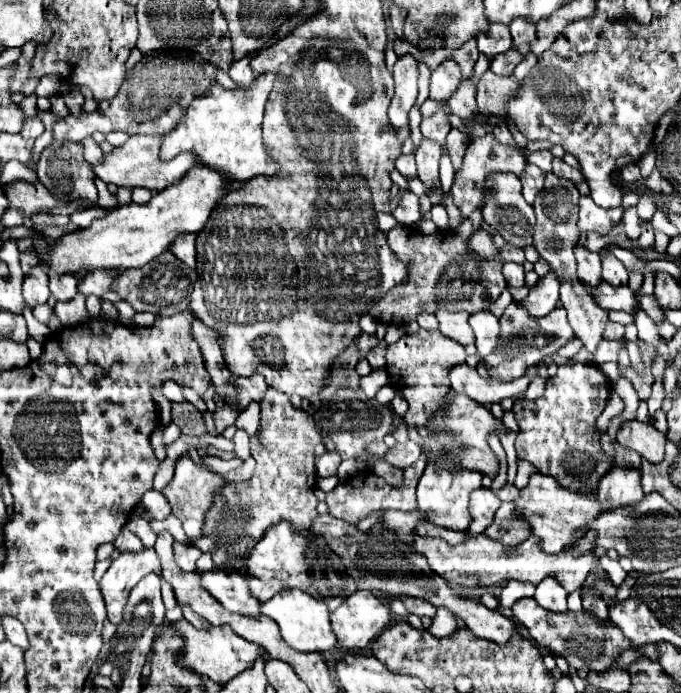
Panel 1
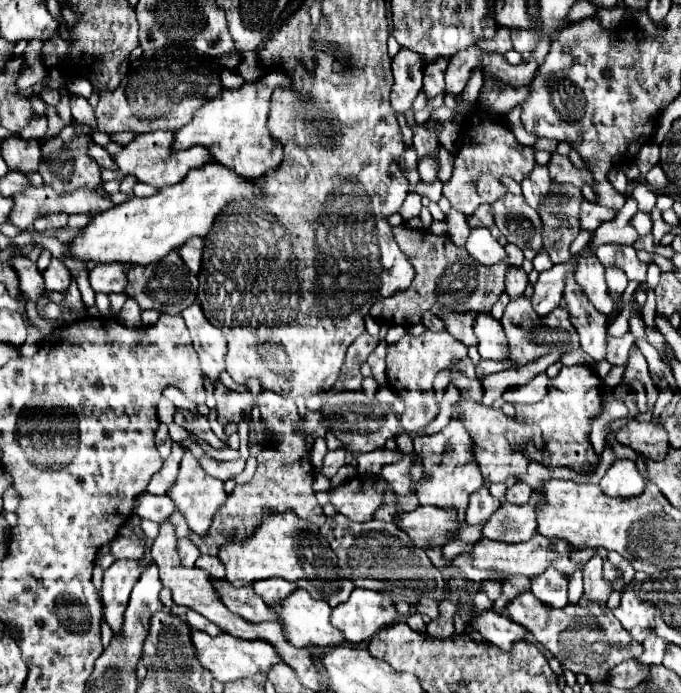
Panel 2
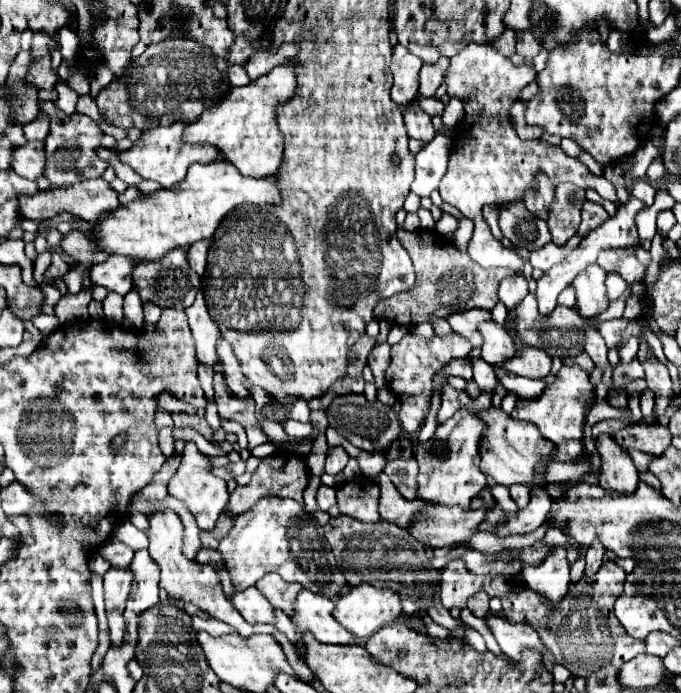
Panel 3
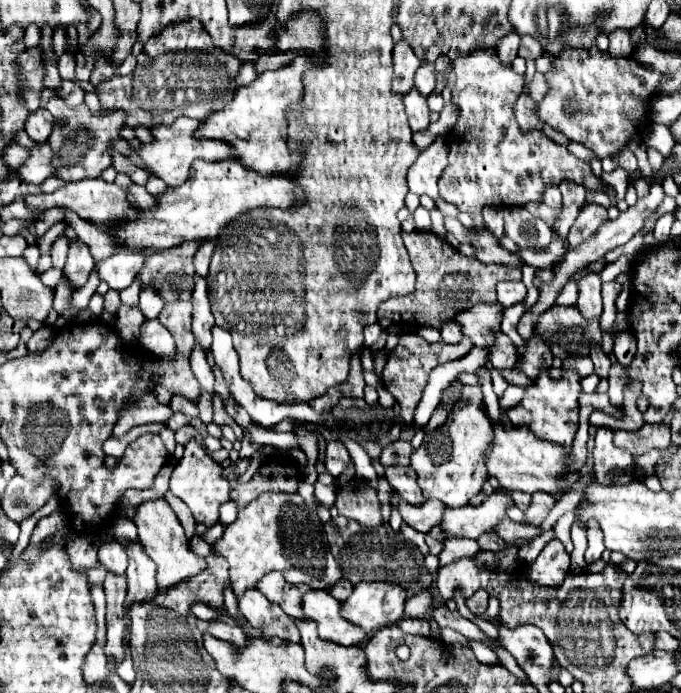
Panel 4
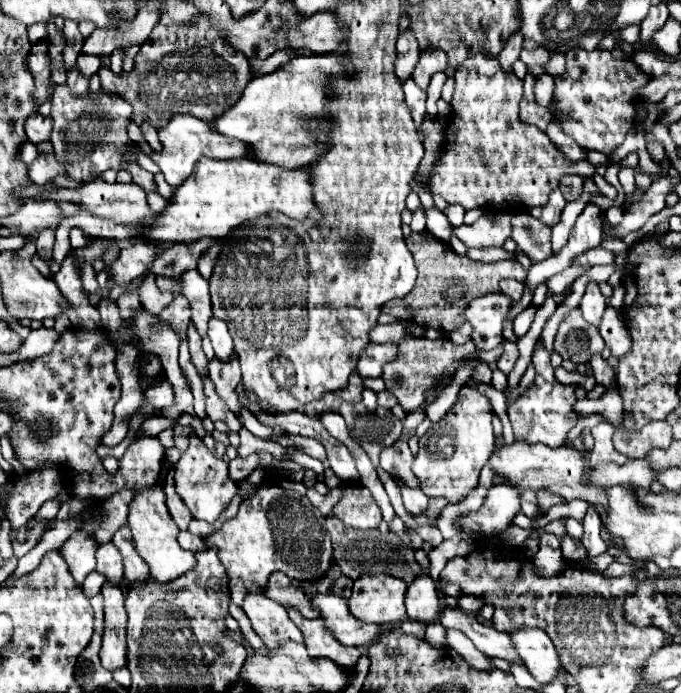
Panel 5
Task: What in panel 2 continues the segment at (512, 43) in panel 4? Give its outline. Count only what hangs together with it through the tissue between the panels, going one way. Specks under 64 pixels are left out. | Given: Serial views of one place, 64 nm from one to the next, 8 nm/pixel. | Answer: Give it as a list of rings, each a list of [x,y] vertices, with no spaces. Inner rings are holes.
[[[500,28],[500,32],[496,32],[496,36],[492,40],[484,40],[484,44],[478,44],[478,46],[484,48],[484,52],[500,52],[500,54],[506,54],[508,50],[512,50],[510,28]]]

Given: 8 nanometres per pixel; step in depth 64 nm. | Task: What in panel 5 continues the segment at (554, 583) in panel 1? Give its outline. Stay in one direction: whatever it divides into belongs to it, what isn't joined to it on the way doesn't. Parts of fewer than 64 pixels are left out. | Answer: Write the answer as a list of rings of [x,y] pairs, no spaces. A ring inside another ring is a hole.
[[[544,532],[540,536],[540,548],[534,554],[534,564],[536,564],[536,570],[542,576],[556,576],[556,574],[560,574],[564,570],[566,560],[562,556],[560,542],[558,542],[556,534]]]

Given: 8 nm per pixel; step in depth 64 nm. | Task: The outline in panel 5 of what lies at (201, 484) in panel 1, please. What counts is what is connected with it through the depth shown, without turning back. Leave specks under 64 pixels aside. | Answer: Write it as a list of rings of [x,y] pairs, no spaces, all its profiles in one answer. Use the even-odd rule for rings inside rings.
[[[198,436],[190,438],[188,450],[176,462],[174,482],[176,482],[178,496],[184,500],[184,504],[192,512],[192,516],[198,518],[198,520],[206,520],[210,524],[222,514],[224,508],[228,508],[228,504],[232,502],[232,498],[238,494],[238,482],[230,478],[228,464],[224,460],[216,458],[206,448],[206,444],[202,442],[202,438],[198,438]]]

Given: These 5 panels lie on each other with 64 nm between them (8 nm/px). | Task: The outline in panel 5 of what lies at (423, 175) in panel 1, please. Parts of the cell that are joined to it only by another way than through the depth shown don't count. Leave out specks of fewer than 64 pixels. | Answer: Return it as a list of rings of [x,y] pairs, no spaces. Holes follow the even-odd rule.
[[[412,78],[404,80],[402,88],[404,88],[404,94],[406,94],[406,104],[408,104],[410,112],[412,112],[412,118],[416,120],[416,126],[420,126],[420,122],[422,122],[422,118],[426,114],[426,106],[424,106],[426,92],[420,90]]]

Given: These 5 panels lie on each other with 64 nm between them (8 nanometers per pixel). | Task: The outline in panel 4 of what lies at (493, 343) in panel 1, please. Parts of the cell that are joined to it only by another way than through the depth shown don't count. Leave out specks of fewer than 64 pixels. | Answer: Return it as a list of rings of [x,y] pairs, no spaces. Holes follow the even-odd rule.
[[[500,334],[496,340],[496,348],[490,348],[490,364],[500,370],[512,370],[518,360],[516,346],[506,334]]]

